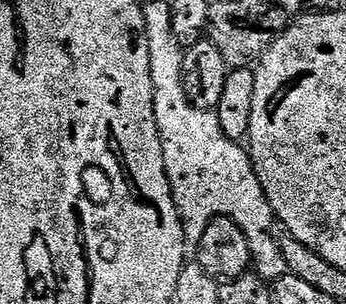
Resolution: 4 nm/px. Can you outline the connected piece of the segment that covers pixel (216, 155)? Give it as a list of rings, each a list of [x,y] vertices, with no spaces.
[[[148,35],[156,127],[160,127],[164,171],[184,227],[184,239],[187,246],[196,247],[200,243],[200,235],[204,235],[214,217],[228,217],[238,224],[240,231],[244,231],[244,239],[248,239],[253,272],[263,281],[273,283],[288,271],[279,234],[274,234],[274,212],[264,195],[264,187],[260,187],[260,179],[256,179],[249,152],[239,142],[224,135],[215,110],[196,107],[188,95],[184,95],[183,52],[176,35]]]

